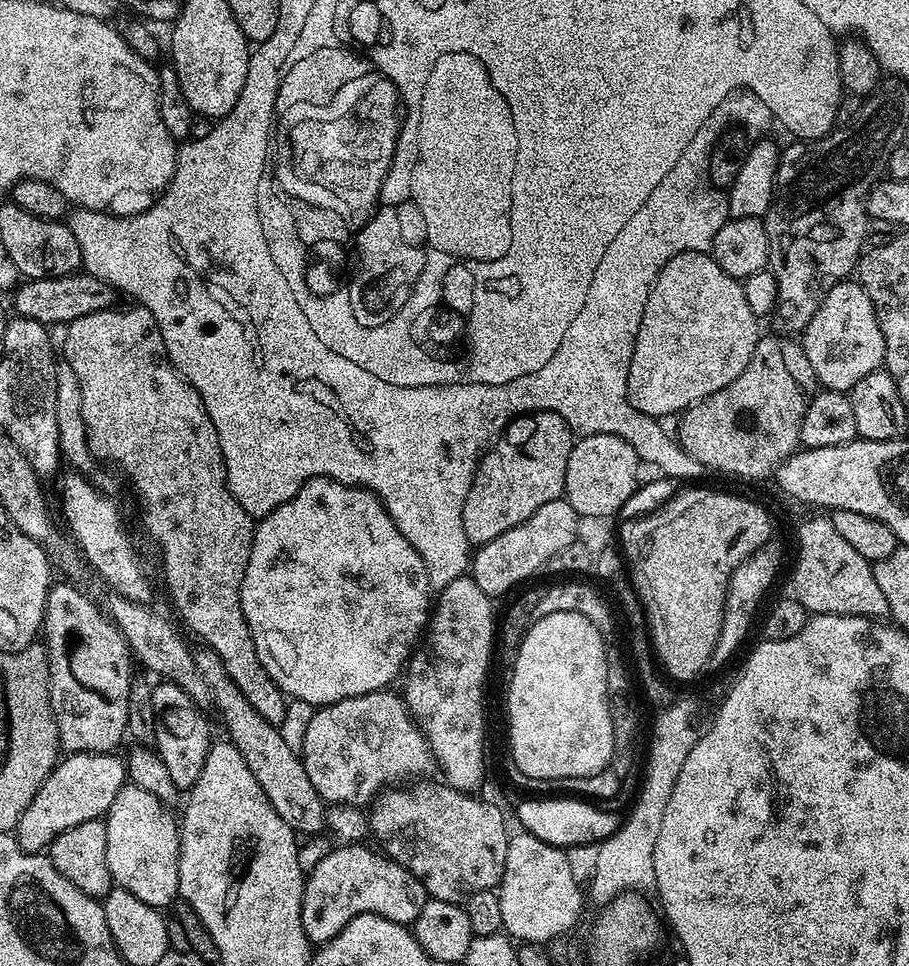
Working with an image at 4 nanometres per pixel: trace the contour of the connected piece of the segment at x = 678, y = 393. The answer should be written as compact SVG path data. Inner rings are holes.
M683 252L670 258L670 262L666 262L666 266L660 268L658 278L648 295L646 310L642 314L642 322L638 326L638 338L634 346L634 354L630 358L630 374L628 375L630 402L643 416L665 418L664 416L670 415L671 412L683 413L699 400L705 400L710 394L722 390L722 386L734 382L734 378L738 378L738 374L742 374L742 370L746 370L746 366L754 354L754 346L762 335L762 329L756 324L759 324L758 317L754 314L754 310L750 310L750 305L746 303L743 283L730 274L726 274L726 270L722 270L722 266L718 266L718 262L714 262L708 252Z

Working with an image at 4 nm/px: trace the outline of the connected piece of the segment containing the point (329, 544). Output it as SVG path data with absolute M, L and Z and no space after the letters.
M315 476L312 480L306 481L282 506L278 506L266 517L263 517L255 525L252 533L252 549L250 550L250 562L246 566L246 574L242 578L240 587L240 605L244 611L246 622L252 631L254 646L258 650L258 658L274 678L274 682L282 691L293 700L301 700L313 706L323 706L333 704L339 700L345 700L351 696L365 696L371 692L378 692L389 687L388 684L396 675L405 671L406 665L425 631L430 619L430 585L426 566L406 542L406 538L394 526L388 511L384 509L384 504L380 501L375 492L370 492L366 488L343 484L337 480L331 480L328 476Z

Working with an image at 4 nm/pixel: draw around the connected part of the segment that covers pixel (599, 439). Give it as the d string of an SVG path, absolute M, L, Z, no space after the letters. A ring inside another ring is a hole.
M614 434L581 436L570 450L570 462L566 462L566 486L563 499L574 506L581 517L604 515L615 517L620 513L626 500L634 494L641 483L642 462L636 457L634 446Z

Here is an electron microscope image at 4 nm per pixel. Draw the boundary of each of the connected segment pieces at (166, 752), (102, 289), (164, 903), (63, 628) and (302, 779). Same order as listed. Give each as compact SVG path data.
M160 682L152 689L152 702L156 705L159 723L156 726L154 751L166 764L166 774L178 790L191 790L206 766L206 754L214 743L214 737L208 733L208 720L203 711L191 701L177 684Z
M87 274L47 276L41 280L25 279L15 289L14 295L16 297L13 298L12 304L16 307L15 315L37 320L45 326L67 326L78 318L86 318L86 314L109 311L118 298L118 292L111 284Z
M125 786L114 798L106 813L106 858L113 881L134 898L142 898L150 906L167 909L177 899L180 890L180 829L178 820L171 816L169 805L162 803L154 794L135 786Z
M56 582L48 590L48 607L44 610L44 622L42 625L42 636L48 639L46 643L46 651L48 653L48 693L52 699L52 713L56 716L56 725L58 726L58 734L60 735L60 746L65 753L75 754L77 752L107 752L109 754L117 751L116 747L123 741L126 736L128 726L128 699L130 698L130 686L134 679L132 666L134 667L134 659L132 653L128 649L128 644L124 640L118 628L111 619L101 610L101 607L94 603L84 592L80 592L71 582Z
M197 647L194 652L197 664L197 673L202 674L207 689L210 690L212 705L215 711L220 711L224 719L224 728L228 731L227 739L242 754L246 766L250 766L250 774L262 786L262 794L274 806L278 818L292 827L297 834L320 834L325 831L324 814L325 801L321 800L318 790L314 790L314 782L304 769L303 759L290 746L286 746L286 740L280 736L280 729L275 724L266 722L264 718L248 702L238 686L226 674L226 666L220 658L209 648Z

